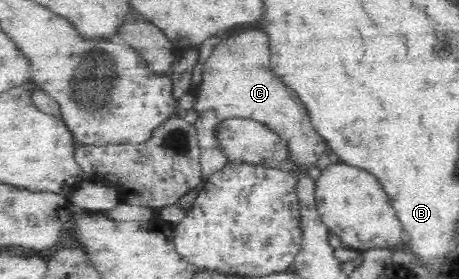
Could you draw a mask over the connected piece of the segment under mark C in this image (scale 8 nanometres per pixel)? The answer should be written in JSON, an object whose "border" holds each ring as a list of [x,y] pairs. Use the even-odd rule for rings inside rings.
{"border":[[[252,29],[240,32],[240,35],[224,43],[218,43],[214,47],[214,53],[204,65],[204,77],[196,91],[196,103],[193,107],[198,114],[193,126],[197,131],[201,154],[201,182],[198,187],[177,201],[176,205],[183,210],[191,209],[194,199],[210,175],[231,162],[228,160],[225,148],[221,146],[218,135],[218,127],[226,119],[253,118],[254,121],[268,126],[280,140],[286,141],[287,161],[291,165],[307,169],[316,165],[320,155],[328,153],[326,141],[314,129],[300,99],[294,95],[294,91],[290,91],[290,87],[282,85],[282,81],[268,67],[270,67],[270,47],[268,47],[268,37],[262,31]]]}

